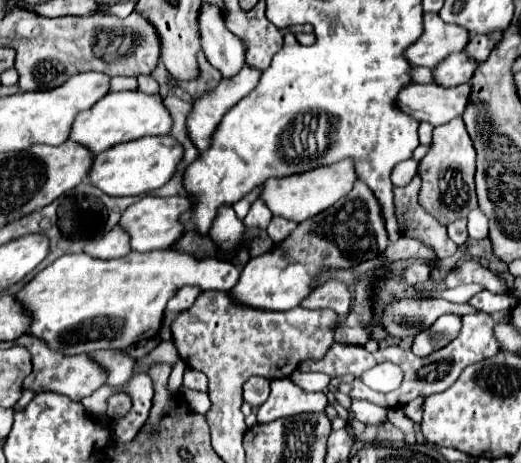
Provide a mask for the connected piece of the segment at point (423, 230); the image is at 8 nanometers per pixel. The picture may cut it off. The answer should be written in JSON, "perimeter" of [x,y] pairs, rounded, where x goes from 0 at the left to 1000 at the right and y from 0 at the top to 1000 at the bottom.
{"perimeter":[[[797,382],[781,404],[754,404],[758,417],[758,464],[766,495],[777,512],[797,512],[827,533],[841,559],[868,553],[879,531],[864,516],[858,495],[843,486],[835,469],[812,456],[800,438],[808,387]]]}

